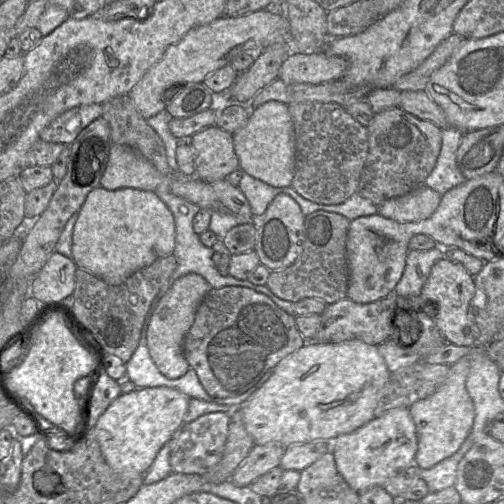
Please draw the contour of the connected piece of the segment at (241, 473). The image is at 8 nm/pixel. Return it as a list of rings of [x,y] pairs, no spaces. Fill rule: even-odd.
[[[278,444],[254,445],[244,462],[233,473],[230,481],[238,487],[249,486],[280,465],[285,449]]]

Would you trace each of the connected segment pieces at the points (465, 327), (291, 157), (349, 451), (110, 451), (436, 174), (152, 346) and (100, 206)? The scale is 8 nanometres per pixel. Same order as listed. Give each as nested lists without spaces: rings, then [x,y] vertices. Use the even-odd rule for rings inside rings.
[[[447,258],[440,259],[431,268],[420,296],[433,303],[434,320],[446,342],[472,347],[477,344],[478,330],[471,320],[470,302],[475,293],[474,278],[462,264]]]
[[[269,101],[250,110],[247,124],[232,134],[239,168],[273,187],[290,187],[295,172],[296,145],[294,125],[287,105]]]
[[[399,407],[375,417],[357,430],[342,434],[331,443],[336,468],[357,493],[380,486],[397,470],[415,464],[418,450],[416,428],[409,408]]]
[[[168,387],[136,388],[116,398],[95,425],[95,437],[110,468],[118,473],[145,474],[158,451],[182,426],[189,401],[186,394]]]
[[[455,128],[441,130],[441,150],[434,169],[423,184],[442,196],[450,189],[464,183],[466,179],[456,163],[457,150],[464,133]]]
[[[186,274],[172,284],[152,315],[147,331],[147,346],[154,364],[168,379],[178,379],[190,368],[184,356],[184,338],[193,324],[198,306],[211,289],[199,274]]]
[[[97,187],[88,194],[79,210],[72,255],[78,268],[117,286],[134,272],[173,255],[175,241],[174,216],[155,192],[134,188],[109,191]]]

